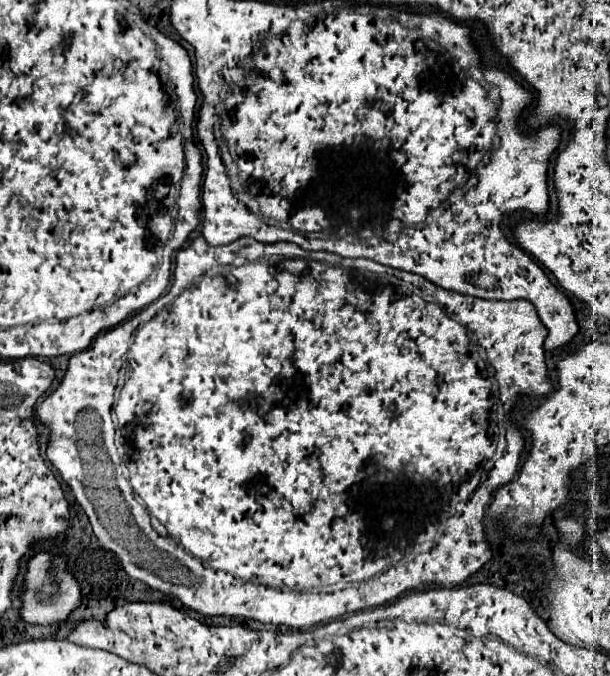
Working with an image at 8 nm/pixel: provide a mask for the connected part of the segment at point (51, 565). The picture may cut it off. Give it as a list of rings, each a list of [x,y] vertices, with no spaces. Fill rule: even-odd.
[[[45,550],[35,554],[35,558],[29,560],[29,568],[25,576],[21,618],[27,624],[47,624],[49,626],[49,624],[63,622],[79,604],[81,604],[81,590],[75,578],[67,572],[65,560],[61,556],[51,556]]]

